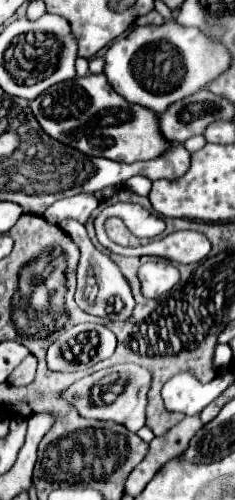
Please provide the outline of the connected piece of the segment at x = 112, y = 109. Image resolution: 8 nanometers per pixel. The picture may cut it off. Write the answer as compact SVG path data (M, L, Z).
M103 74L73 78L51 86L29 106L51 138L71 144L87 156L105 156L109 160L131 164L139 160L155 160L177 146L175 142L163 138L159 130L159 118L153 110L127 102L107 84L109 82Z

